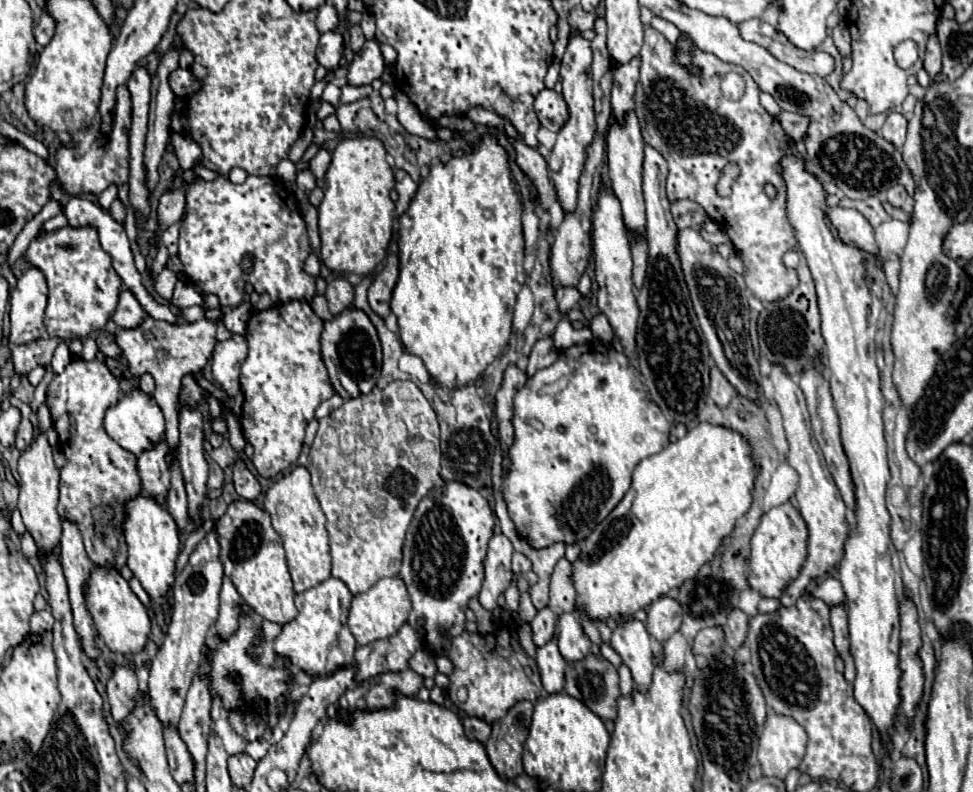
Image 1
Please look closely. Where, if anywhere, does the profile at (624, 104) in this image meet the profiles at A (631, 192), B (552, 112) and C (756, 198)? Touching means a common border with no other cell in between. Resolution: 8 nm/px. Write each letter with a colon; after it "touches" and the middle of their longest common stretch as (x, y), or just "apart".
A: touches (625, 120)
B: apart
C: touches (639, 69)

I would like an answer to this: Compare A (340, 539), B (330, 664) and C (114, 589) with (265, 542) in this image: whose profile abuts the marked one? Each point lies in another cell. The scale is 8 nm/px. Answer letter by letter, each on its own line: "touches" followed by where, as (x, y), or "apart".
A: apart
B: touches (296, 609)
C: apart

